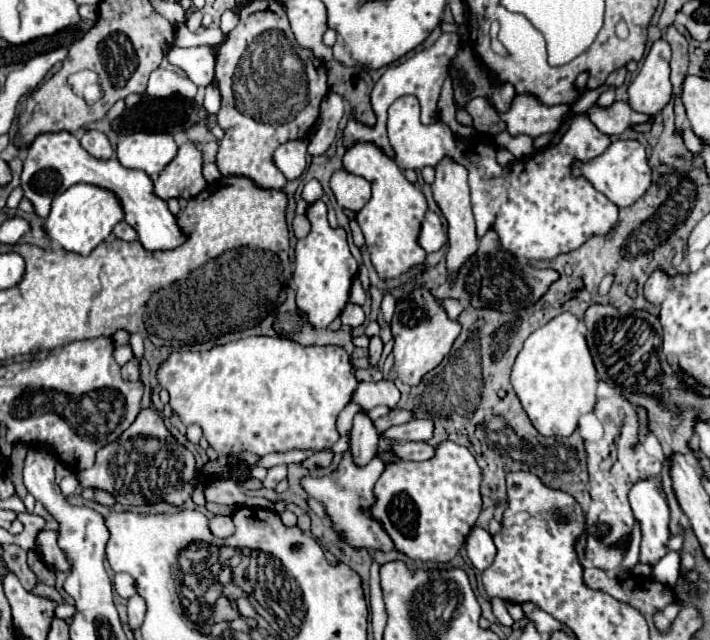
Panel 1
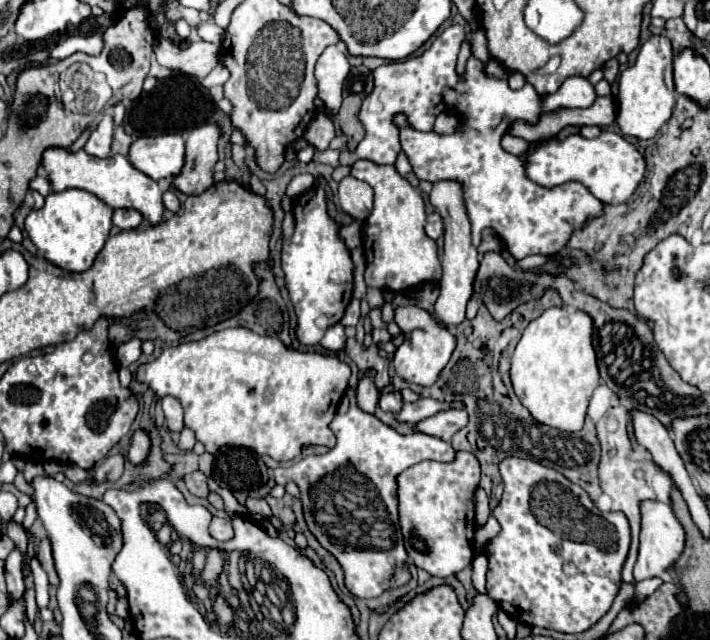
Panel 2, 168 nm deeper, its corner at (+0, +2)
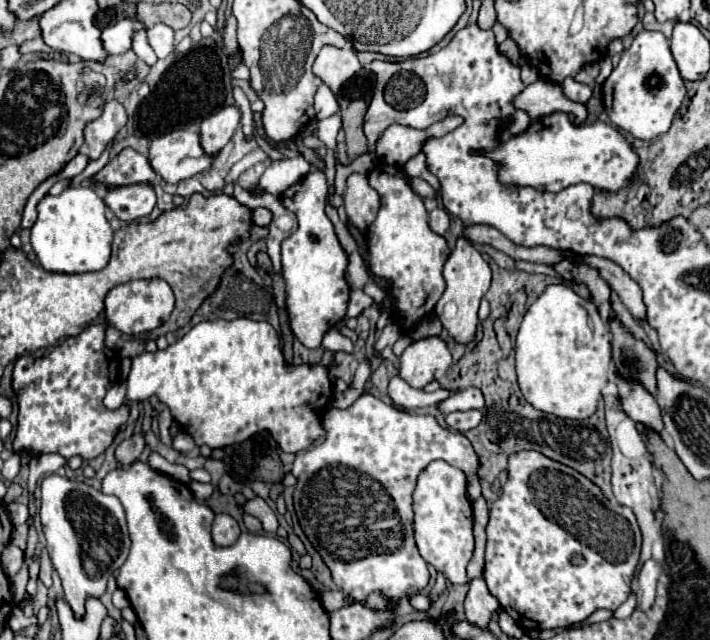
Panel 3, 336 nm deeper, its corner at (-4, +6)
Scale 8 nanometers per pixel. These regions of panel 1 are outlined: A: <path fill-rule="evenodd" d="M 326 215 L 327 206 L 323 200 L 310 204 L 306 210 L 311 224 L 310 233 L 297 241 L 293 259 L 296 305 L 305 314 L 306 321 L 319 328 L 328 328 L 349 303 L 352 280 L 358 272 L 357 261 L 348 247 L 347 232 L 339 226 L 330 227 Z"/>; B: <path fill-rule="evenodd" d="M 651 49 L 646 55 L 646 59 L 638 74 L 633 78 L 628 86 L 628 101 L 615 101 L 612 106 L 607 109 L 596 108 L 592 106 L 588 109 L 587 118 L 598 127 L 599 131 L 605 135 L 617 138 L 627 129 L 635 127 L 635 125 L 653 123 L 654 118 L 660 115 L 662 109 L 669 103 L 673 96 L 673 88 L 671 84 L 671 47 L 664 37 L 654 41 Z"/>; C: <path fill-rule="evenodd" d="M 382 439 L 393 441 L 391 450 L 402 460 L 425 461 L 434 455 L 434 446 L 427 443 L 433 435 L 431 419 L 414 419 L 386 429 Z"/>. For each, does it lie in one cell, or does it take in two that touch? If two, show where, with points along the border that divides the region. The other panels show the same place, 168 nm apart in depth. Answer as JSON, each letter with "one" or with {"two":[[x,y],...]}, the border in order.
{"A":"one","B":{"two":[[627,102],[636,110],[646,112],[653,119]]},"C":{"two":[[426,442],[408,440],[405,442],[396,441],[394,443]]}}

